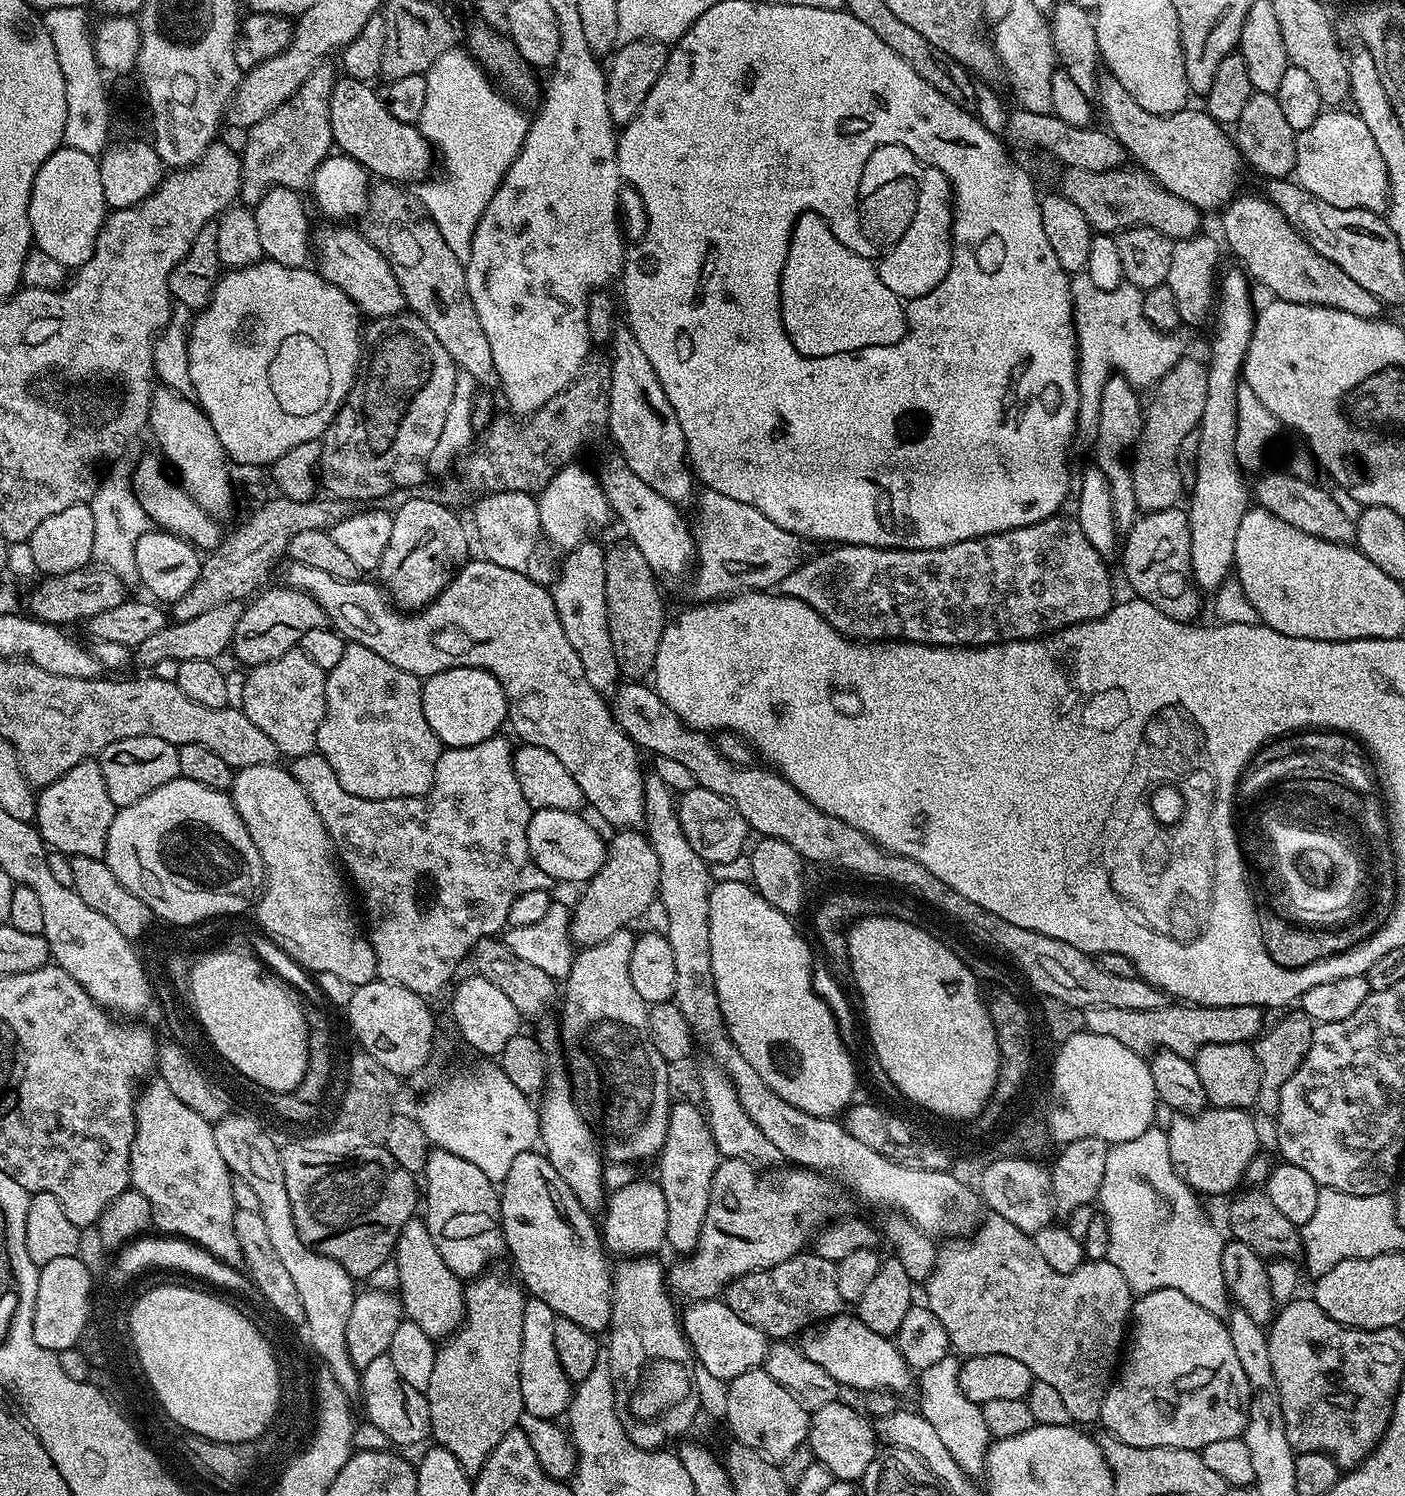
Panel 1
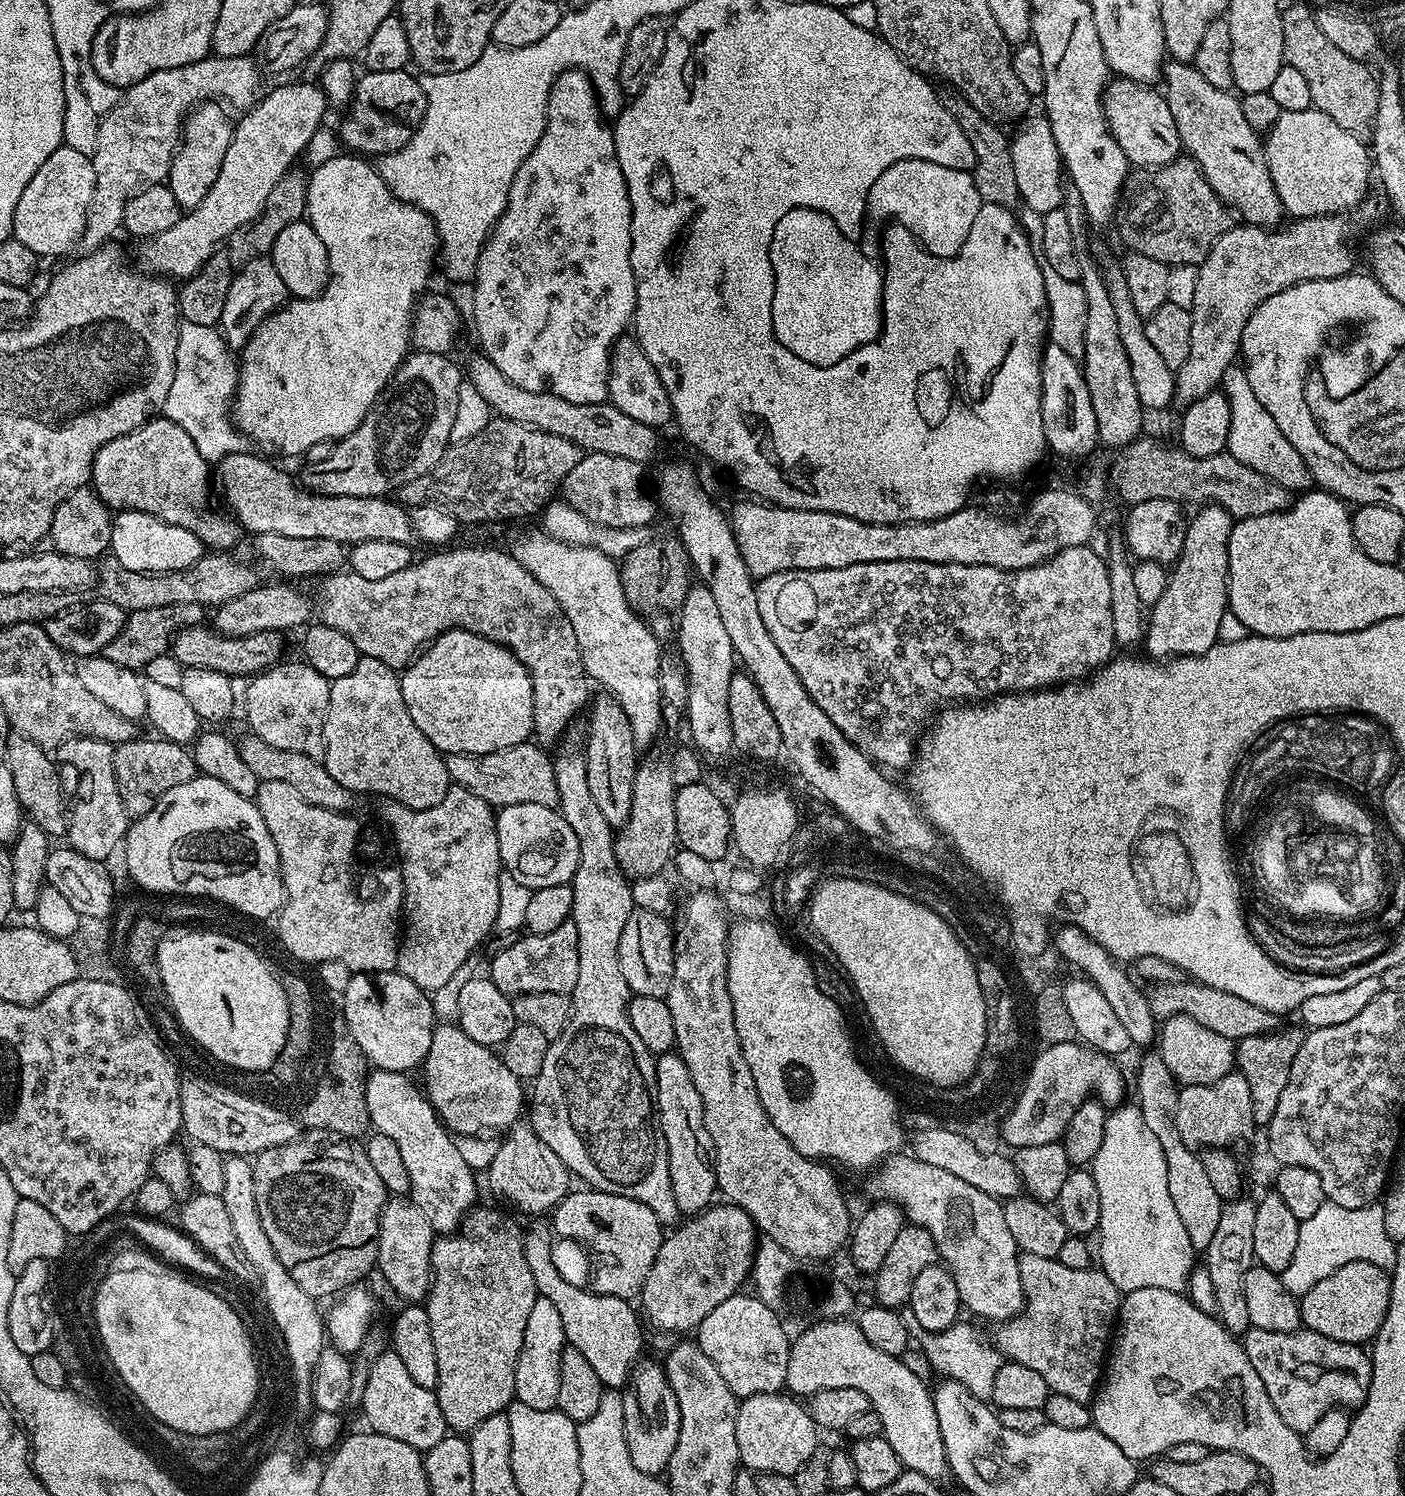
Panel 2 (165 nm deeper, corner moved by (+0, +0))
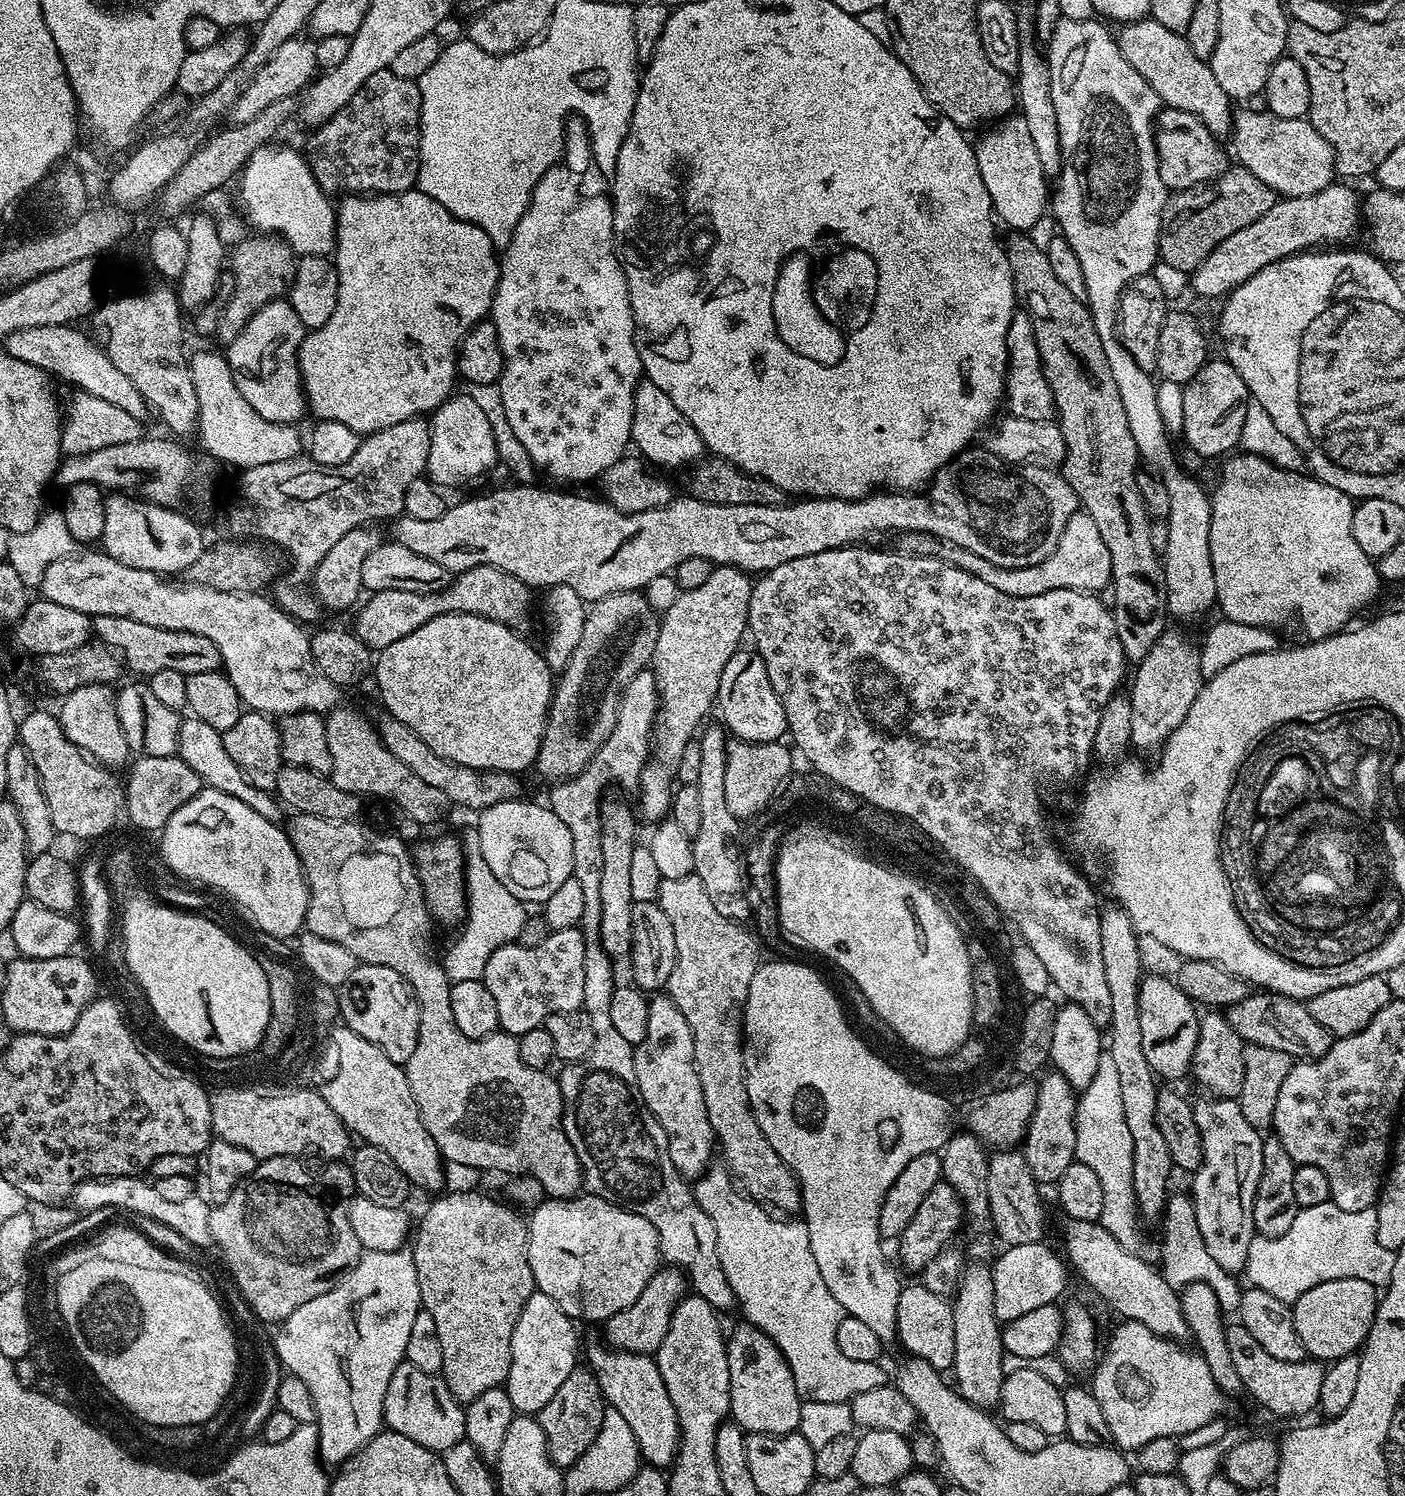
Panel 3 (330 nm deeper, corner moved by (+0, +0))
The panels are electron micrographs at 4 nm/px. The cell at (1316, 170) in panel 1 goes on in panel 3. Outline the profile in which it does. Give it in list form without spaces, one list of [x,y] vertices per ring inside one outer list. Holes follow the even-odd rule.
[[[1244,106],[1232,117],[1231,140],[1231,151],[1234,156],[1236,151],[1240,159],[1237,161],[1250,170],[1258,182],[1266,182],[1277,197],[1318,194],[1318,190],[1326,190],[1326,186],[1337,179],[1336,152],[1307,118],[1278,118],[1273,112],[1255,112]]]

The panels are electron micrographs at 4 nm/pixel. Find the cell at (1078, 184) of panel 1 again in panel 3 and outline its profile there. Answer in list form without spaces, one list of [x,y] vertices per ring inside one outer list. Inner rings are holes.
[[[1243,166],[1229,167],[1214,181],[1214,186],[1173,191],[1164,209],[1159,259],[1177,270],[1192,273],[1204,261],[1206,254],[1218,246],[1218,242],[1226,242],[1226,238],[1242,230],[1242,226],[1258,222],[1258,218],[1262,218],[1277,199],[1276,192],[1270,190],[1266,182],[1258,182],[1258,178]]]

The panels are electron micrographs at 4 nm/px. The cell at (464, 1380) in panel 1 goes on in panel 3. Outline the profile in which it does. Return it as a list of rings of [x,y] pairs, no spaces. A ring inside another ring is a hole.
[[[447,1192],[437,1195],[433,1199],[437,1200],[421,1214],[410,1251],[414,1270],[418,1270],[423,1311],[428,1312],[438,1326],[438,1339],[442,1342],[442,1379],[457,1402],[466,1406],[474,1402],[478,1394],[499,1388],[507,1381],[512,1331],[522,1314],[522,1306],[526,1306],[530,1294],[536,1291],[536,1283],[534,1274],[530,1274],[525,1217],[520,1217],[515,1207],[507,1208],[480,1192]]]

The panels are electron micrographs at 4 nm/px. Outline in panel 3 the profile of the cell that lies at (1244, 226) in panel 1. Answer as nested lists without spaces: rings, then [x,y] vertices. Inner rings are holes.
[[[1151,18],[1134,20],[1119,30],[1121,32],[1117,31],[1115,37],[1116,44],[1122,50],[1122,58],[1126,58],[1126,62],[1130,62],[1130,66],[1134,66],[1146,82],[1150,82],[1161,105],[1194,114],[1217,138],[1227,137],[1231,133],[1233,101],[1229,100],[1226,90],[1218,86],[1211,63],[1198,58],[1198,54],[1190,50],[1184,35]]]

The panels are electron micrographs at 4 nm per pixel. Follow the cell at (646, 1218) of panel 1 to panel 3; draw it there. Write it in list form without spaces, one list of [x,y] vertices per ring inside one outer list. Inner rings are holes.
[[[577,1194],[566,1200],[548,1198],[531,1209],[527,1217],[528,1261],[534,1274],[536,1291],[547,1294],[573,1322],[609,1320],[618,1310],[626,1310],[646,1290],[646,1282],[661,1267],[658,1230],[622,1206],[600,1196]]]

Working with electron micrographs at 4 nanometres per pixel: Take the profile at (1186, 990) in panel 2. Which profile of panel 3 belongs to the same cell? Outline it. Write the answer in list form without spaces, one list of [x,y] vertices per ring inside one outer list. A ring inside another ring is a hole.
[[[1253,991],[1246,998],[1242,998],[1240,1002],[1234,1002],[1229,1005],[1226,1009],[1226,1015],[1230,1026],[1234,1026],[1235,1032],[1247,1043],[1270,1046],[1270,1050],[1286,1050],[1286,1054],[1290,1054],[1294,1058],[1316,1060],[1322,1054],[1326,1054],[1326,1050],[1332,1045],[1334,1039],[1326,1030],[1326,1026],[1322,1026],[1312,1017],[1307,1003],[1279,996],[1276,992]]]

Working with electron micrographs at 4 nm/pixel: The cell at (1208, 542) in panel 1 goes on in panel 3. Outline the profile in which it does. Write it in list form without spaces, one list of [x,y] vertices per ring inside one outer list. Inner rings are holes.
[[[1166,630],[1150,646],[1150,654],[1135,665],[1136,677],[1132,680],[1130,695],[1132,709],[1130,710],[1131,747],[1145,748],[1155,753],[1163,748],[1168,736],[1183,722],[1194,698],[1198,698],[1200,689],[1204,686],[1205,677],[1200,669],[1200,649],[1191,644],[1180,632]]]

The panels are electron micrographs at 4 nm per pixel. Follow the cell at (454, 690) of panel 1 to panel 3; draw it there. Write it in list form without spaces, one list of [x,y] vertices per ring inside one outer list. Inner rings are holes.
[[[447,612],[438,618],[430,618],[430,622],[418,626],[414,634],[406,634],[406,638],[398,638],[398,642],[390,642],[390,646],[379,649],[374,660],[374,677],[376,676],[376,688],[380,691],[380,700],[384,703],[383,711],[398,718],[398,722],[410,726],[410,730],[414,730],[414,734],[418,734],[418,738],[422,738],[422,742],[426,742],[426,746],[430,746],[430,750],[438,754],[438,758],[446,758],[458,766],[476,768],[479,772],[524,774],[527,768],[529,771],[535,765],[544,725],[548,723],[548,708],[552,704],[554,691],[554,673],[548,668],[541,649],[527,644],[524,639],[521,633],[508,628],[502,622],[475,616],[472,612]]]

